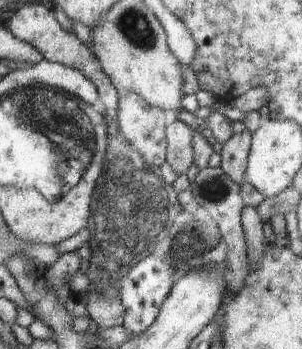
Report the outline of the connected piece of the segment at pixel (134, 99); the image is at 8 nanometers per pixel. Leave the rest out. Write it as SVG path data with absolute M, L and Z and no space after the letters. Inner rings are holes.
M127 92L118 98L117 119L126 140L143 156L147 165L157 166L166 162L166 125L175 119L171 110L162 110L147 103L138 93Z

